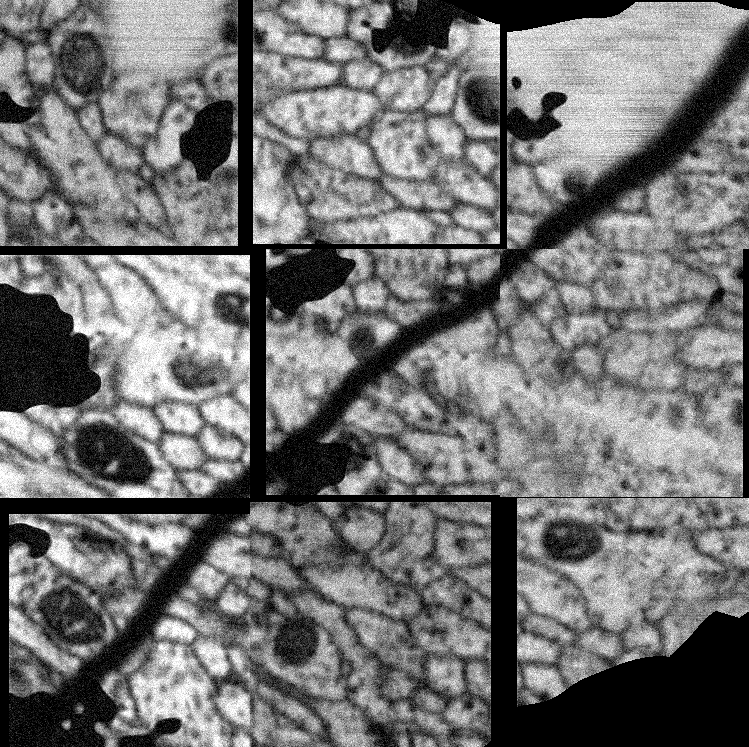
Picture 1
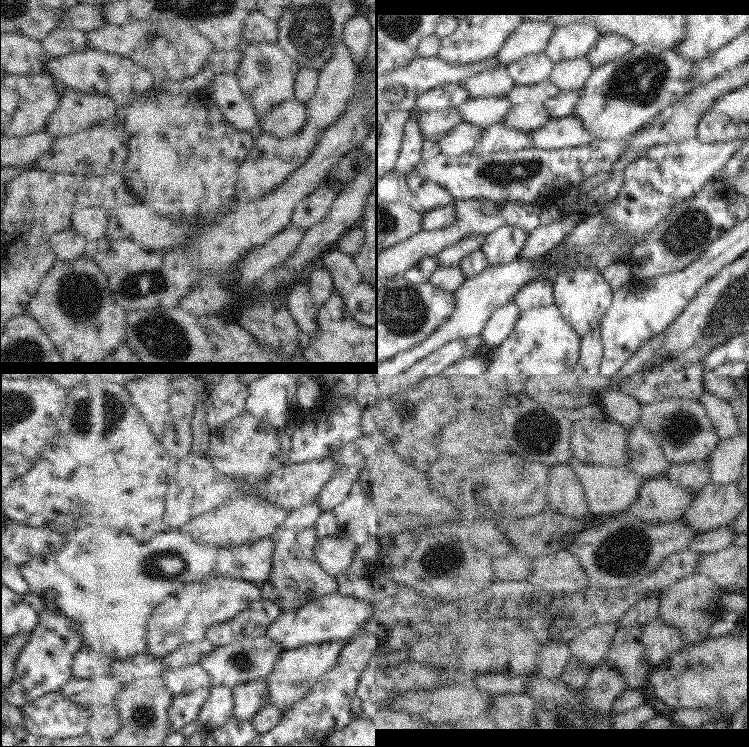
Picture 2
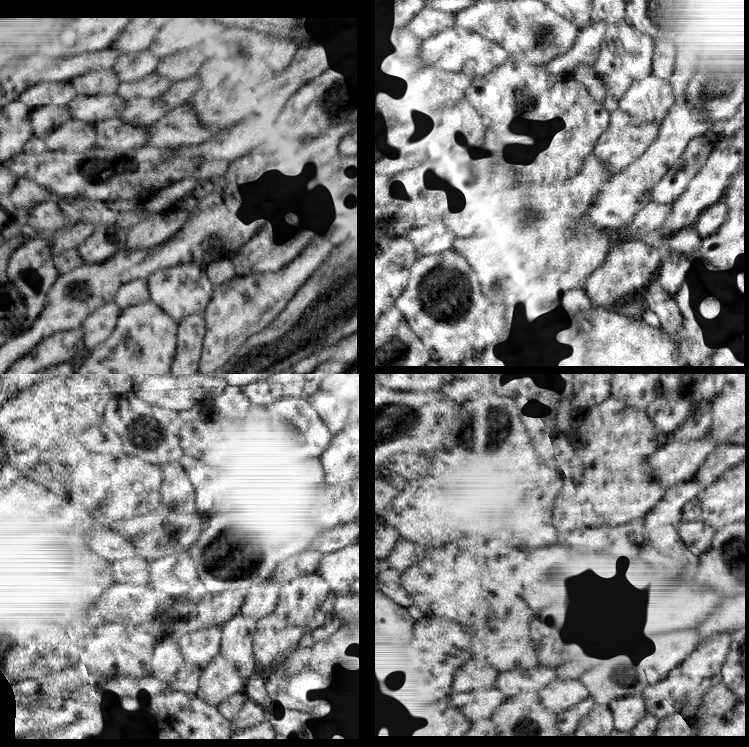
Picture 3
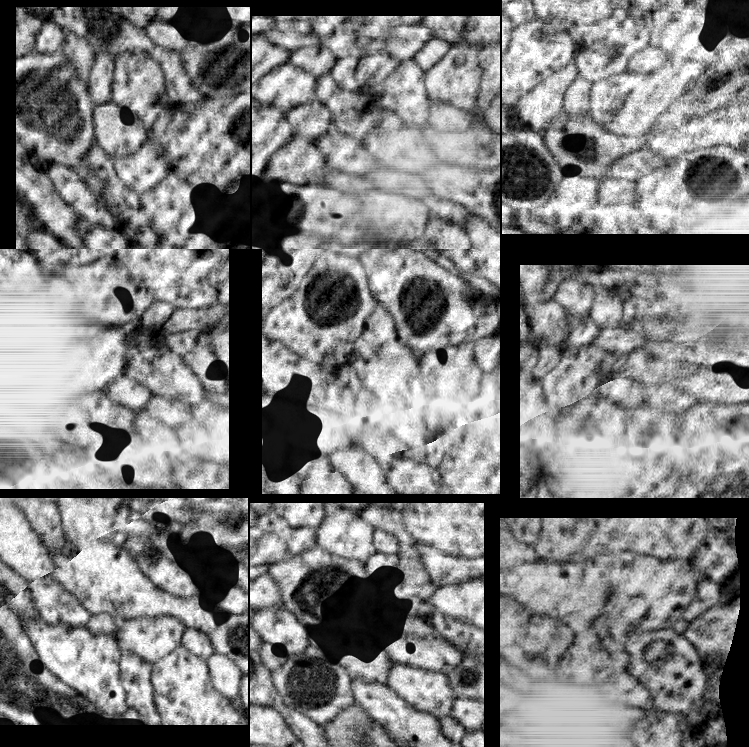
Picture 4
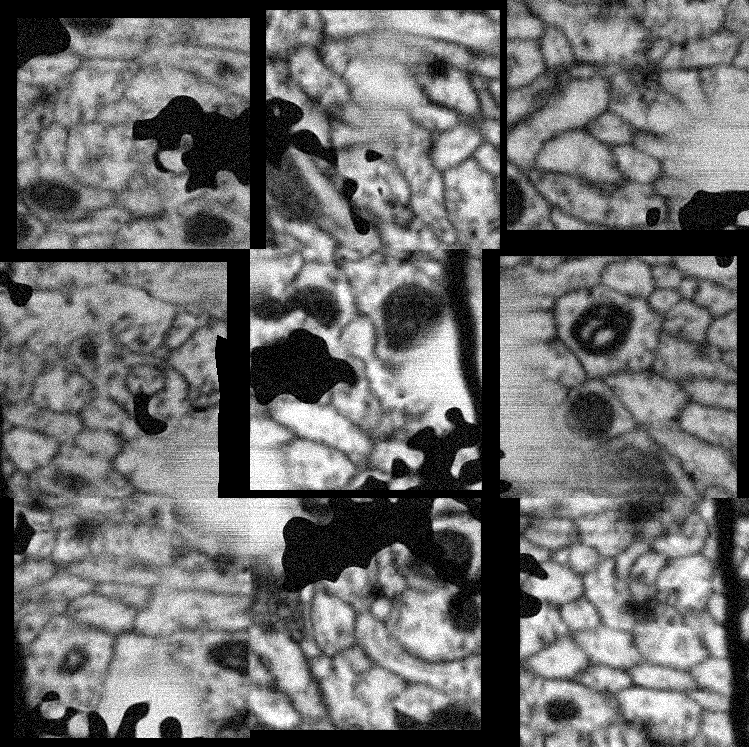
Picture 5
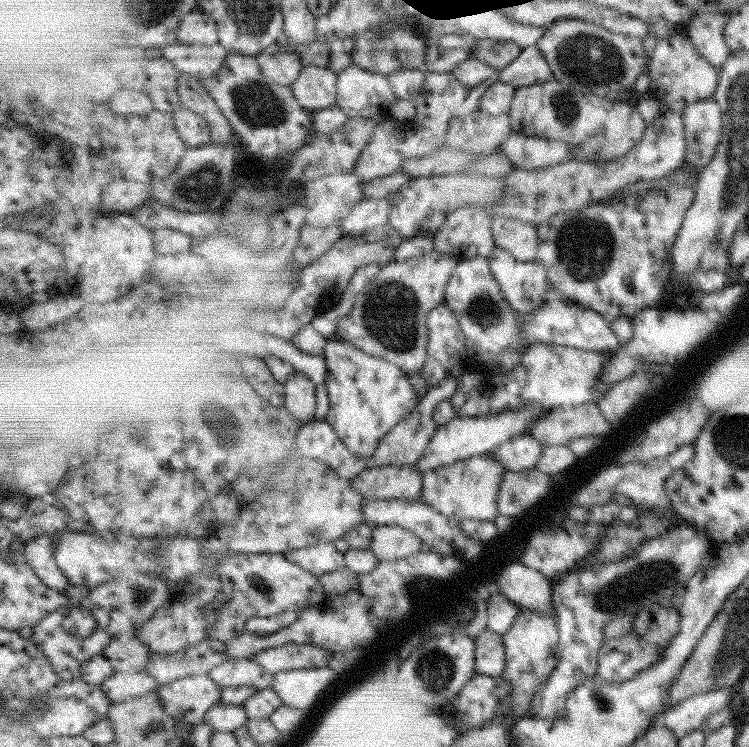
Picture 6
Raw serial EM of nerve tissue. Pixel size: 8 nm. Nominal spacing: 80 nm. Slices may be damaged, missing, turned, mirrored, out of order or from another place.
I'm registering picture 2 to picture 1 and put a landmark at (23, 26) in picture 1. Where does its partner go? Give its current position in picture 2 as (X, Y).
(370, 0)

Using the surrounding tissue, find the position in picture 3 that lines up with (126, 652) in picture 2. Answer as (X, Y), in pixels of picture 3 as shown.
(510, 666)

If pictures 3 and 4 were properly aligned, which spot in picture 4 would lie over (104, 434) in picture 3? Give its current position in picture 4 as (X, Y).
(652, 52)

